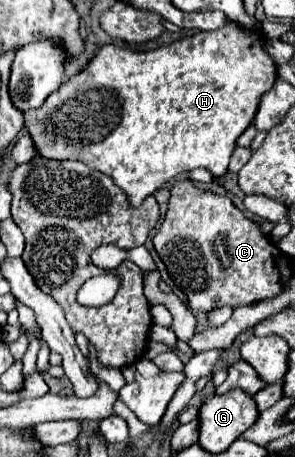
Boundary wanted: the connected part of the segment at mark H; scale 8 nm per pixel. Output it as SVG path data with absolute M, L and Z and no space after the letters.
M228 19L222 29L198 31L180 41L150 51L132 51L118 45L104 45L90 65L62 83L40 109L24 113L26 129L36 149L46 159L76 159L110 175L122 187L132 205L140 205L156 189L180 173L196 167L208 169L214 177L228 171L236 139L252 125L260 97L276 81L276 65L264 51L266 37L258 29L244 29Z

